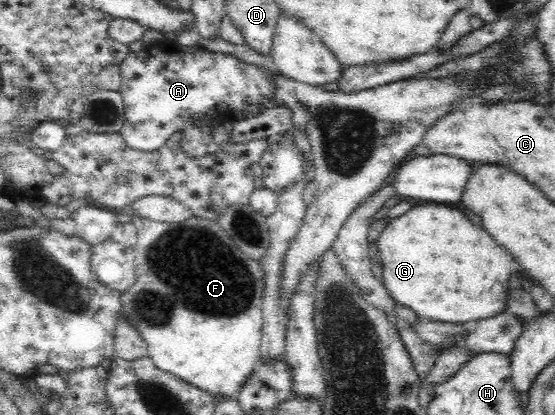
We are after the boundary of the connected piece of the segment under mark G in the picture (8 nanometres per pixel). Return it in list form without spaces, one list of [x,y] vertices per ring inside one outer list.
[[[421,205],[413,207],[404,215],[392,219],[378,237],[379,261],[383,267],[382,285],[399,304],[412,309],[420,319],[431,322],[459,323],[470,326],[480,319],[495,317],[506,311],[510,297],[511,265],[515,269],[512,255],[485,233],[475,227],[465,213],[445,205]]]

